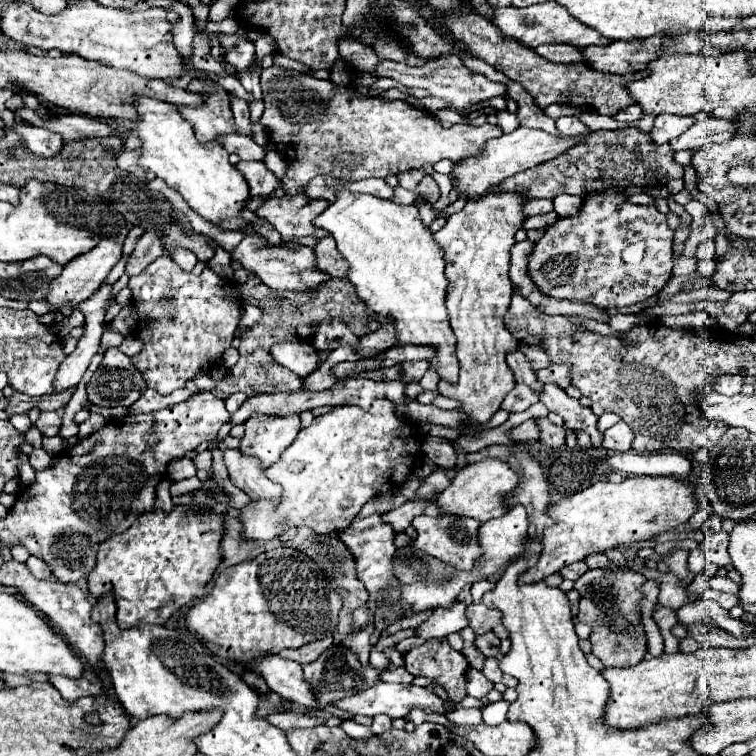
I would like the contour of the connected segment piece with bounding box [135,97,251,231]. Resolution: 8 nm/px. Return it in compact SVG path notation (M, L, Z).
M141 97L137 103L137 111L139 121L135 121L135 127L139 131L139 137L143 139L143 155L139 159L139 165L147 173L155 173L155 177L165 179L167 185L179 191L185 203L193 211L197 211L205 221L213 223L215 227L221 225L221 229L229 231L245 229L247 221L241 217L241 211L245 209L245 203L251 193L245 177L229 163L229 153L217 143L201 145L195 137L193 127L181 117L179 109L171 103Z

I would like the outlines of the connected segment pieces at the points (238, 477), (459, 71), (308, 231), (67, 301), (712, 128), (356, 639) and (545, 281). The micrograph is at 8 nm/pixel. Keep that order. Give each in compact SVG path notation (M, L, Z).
M227 449L225 451L225 465L229 471L229 479L245 491L251 501L267 499L271 503L279 501L281 485L275 485L273 481L267 479L265 469L255 457L243 455L239 449Z
M447 55L447 57L441 57L441 59L435 59L435 61L427 61L423 67L407 67L405 63L395 63L395 61L381 61L377 67L375 67L375 73L379 77L389 77L389 79L395 79L397 83L401 83L403 87L419 87L419 89L427 89L433 97L441 97L445 99L449 105L447 109L451 111L463 111L463 109L469 109L481 101L487 101L487 99L493 99L493 97L503 97L507 93L507 87L501 85L501 83L493 83L489 81L487 77L483 75L477 75L477 73L471 73L457 55Z
M283 195L283 197L269 197L259 209L257 215L267 219L279 233L281 239L313 235L317 239L327 237L329 233L323 229L315 229L313 221L327 209L325 199L311 199L307 195Z
M103 239L95 249L91 249L91 253L83 255L83 257L75 257L75 261L69 261L61 275L55 277L55 281L51 281L51 289L47 291L45 301L51 305L51 311L59 311L61 307L75 307L77 303L85 301L87 297L91 297L91 293L95 293L95 289L99 289L99 285L103 283L103 279L107 277L107 273L113 269L113 265L121 259L121 245L117 245L111 239Z
M709 117L707 121L695 121L695 125L691 129L687 129L685 133L681 133L681 137L675 137L669 143L675 151L679 151L679 149L699 149L707 143L729 141L731 137L735 137L735 133L737 133L737 125L733 121Z
M371 621L371 625L367 625L367 629L363 629L363 633L351 633L343 639L343 645L347 649L353 649L361 663L369 663L369 651L371 651L369 637L373 631L375 631L375 623Z
M619 187L591 193L585 197L579 215L563 217L545 229L545 235L529 255L529 265L537 265L537 287L541 293L555 299L593 303L601 309L619 309L645 301L665 287L673 269L673 231L665 221L667 217L655 205L633 205L625 199Z

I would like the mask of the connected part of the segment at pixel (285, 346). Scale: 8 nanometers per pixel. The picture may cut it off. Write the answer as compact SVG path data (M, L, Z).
M275 343L271 349L273 357L299 377L307 377L319 365L319 355L309 343Z

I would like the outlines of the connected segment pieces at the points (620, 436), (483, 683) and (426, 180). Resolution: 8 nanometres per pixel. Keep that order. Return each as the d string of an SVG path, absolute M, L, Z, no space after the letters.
M619 421L615 423L613 427L609 427L605 431L605 441L603 441L603 447L605 449L611 449L611 451L619 451L619 453L625 453L631 449L631 441L633 441L633 431L627 423Z
M467 669L465 679L467 679L467 695L471 695L471 697L481 699L493 689L493 683L477 669Z
M425 175L425 177L421 179L421 183L417 185L415 193L417 193L417 195L427 195L427 197L429 197L429 203L435 203L435 201L439 199L439 187L437 187L437 183L433 181L431 175Z

